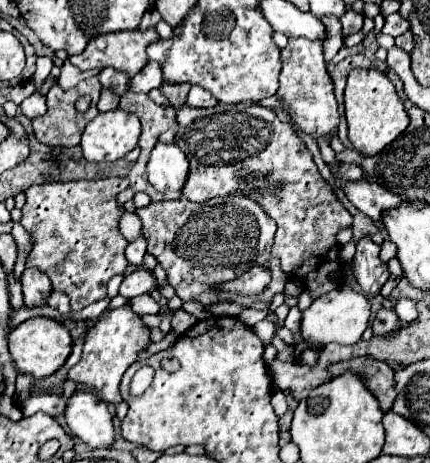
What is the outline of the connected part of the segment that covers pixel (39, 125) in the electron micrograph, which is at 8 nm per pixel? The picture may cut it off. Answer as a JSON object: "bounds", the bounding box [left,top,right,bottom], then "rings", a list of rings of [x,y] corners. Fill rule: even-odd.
{"bounds":[32,77,100,147],"rings":[[[90,77],[90,79],[84,79],[80,81],[76,87],[64,91],[60,85],[54,85],[48,95],[46,95],[46,105],[48,105],[48,111],[42,115],[42,117],[36,117],[32,121],[32,129],[34,129],[34,135],[40,143],[44,145],[50,145],[50,147],[74,147],[80,143],[80,135],[84,131],[84,125],[94,119],[98,115],[98,109],[96,109],[96,101],[100,97],[100,81],[98,77]],[[82,95],[90,95],[92,97],[92,105],[86,113],[78,113],[74,103],[82,97]]]}

